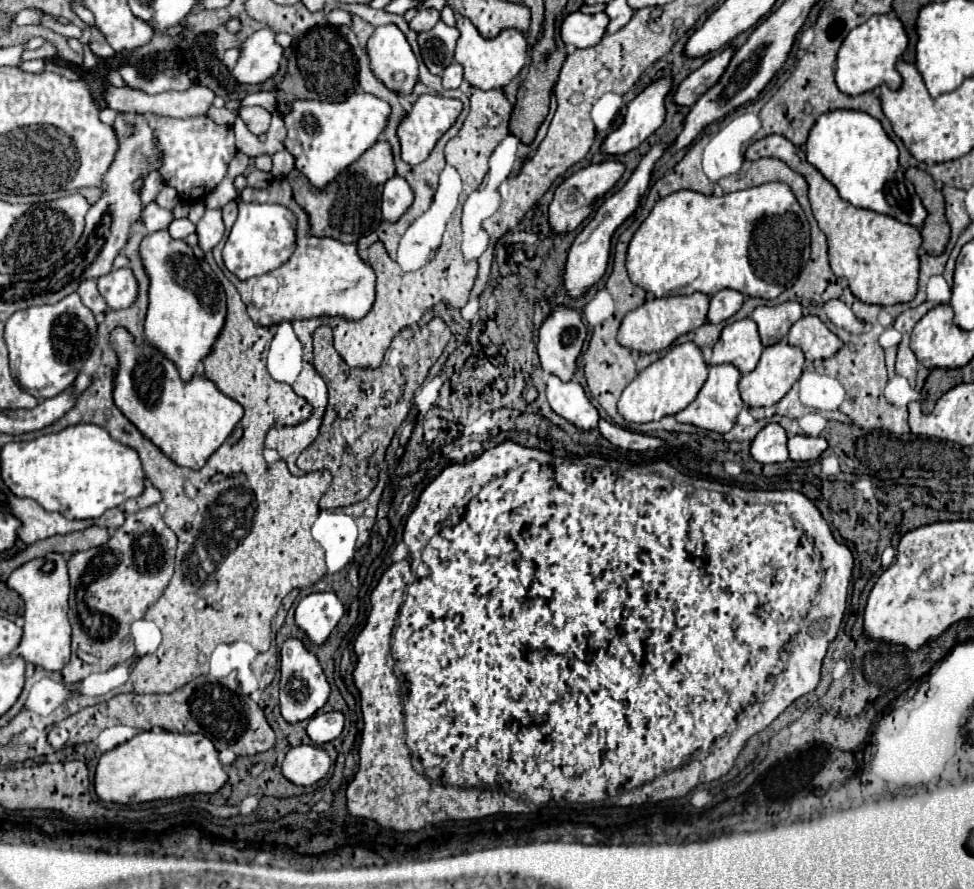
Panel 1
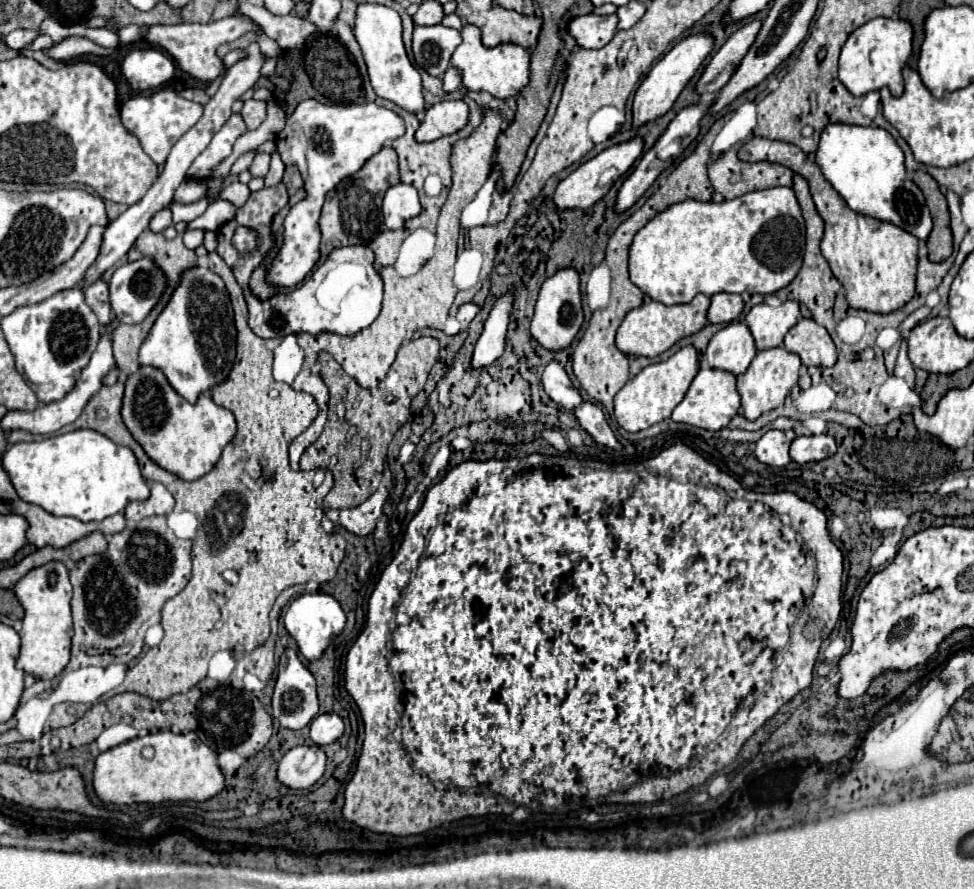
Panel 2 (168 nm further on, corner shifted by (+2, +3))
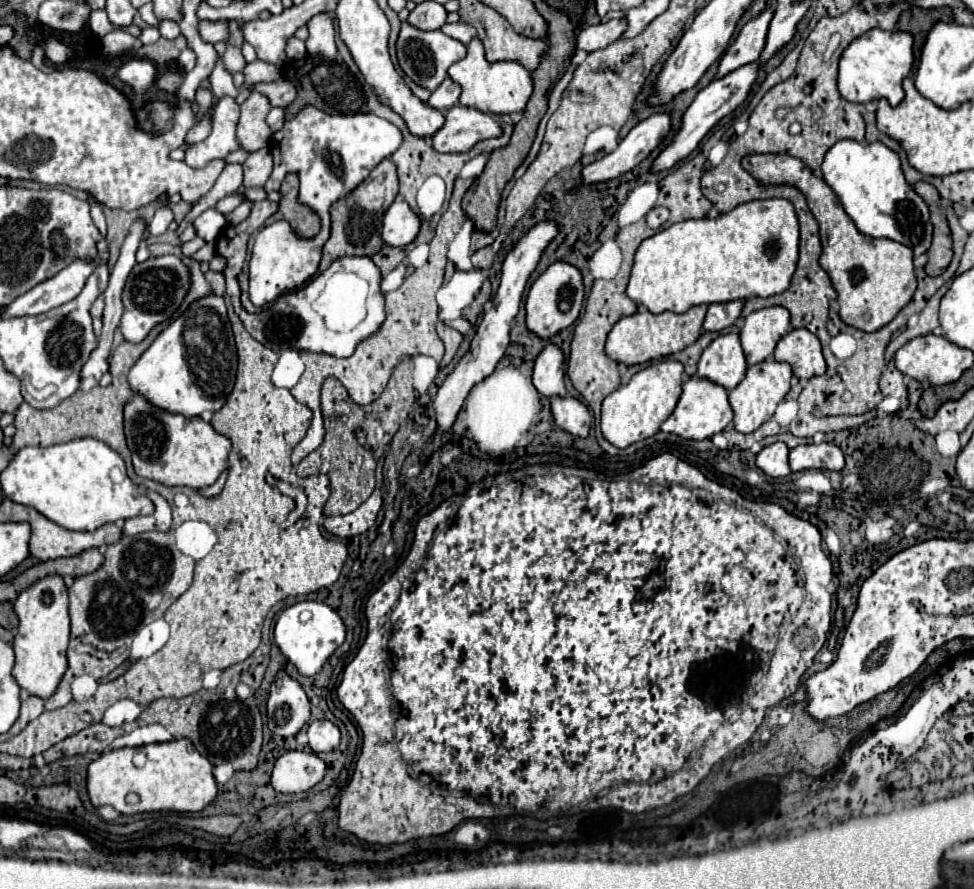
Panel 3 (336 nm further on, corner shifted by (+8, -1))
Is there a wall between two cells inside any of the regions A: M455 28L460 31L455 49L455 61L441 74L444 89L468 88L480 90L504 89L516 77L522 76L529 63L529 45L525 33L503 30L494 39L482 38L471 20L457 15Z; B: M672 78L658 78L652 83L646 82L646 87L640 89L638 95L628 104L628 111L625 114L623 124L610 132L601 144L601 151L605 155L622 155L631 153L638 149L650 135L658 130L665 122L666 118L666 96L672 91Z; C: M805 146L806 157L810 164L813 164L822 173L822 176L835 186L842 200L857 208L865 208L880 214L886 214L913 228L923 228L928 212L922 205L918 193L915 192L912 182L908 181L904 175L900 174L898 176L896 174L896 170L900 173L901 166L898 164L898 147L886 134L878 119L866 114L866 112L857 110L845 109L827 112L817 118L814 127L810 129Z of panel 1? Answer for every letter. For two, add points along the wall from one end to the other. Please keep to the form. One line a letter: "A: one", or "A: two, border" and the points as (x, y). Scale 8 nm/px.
A: two, border (454, 61), (462, 69), (464, 84)
B: one
C: one

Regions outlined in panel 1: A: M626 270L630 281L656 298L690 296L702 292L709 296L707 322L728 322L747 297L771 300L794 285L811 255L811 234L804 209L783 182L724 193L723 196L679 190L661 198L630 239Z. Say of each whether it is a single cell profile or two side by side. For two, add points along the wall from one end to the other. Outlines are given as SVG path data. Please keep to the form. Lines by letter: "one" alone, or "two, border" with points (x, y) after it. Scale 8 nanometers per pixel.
A: two, border (709, 297), (716, 291), (726, 287), (736, 289), (746, 297)

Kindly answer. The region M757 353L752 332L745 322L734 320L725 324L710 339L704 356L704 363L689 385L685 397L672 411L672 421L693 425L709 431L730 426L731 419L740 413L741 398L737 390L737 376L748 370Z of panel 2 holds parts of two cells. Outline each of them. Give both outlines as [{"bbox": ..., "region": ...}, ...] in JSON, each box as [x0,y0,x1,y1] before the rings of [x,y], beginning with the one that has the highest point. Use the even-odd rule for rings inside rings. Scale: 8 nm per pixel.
[{"bbox":[703,320,756,376],"region":[[[734,320],[712,336],[703,361],[712,368],[738,376],[748,370],[756,353],[752,332],[745,322]]]},{"bbox":[671,364,741,431],"region":[[[702,364],[689,385],[685,397],[681,398],[681,403],[673,409],[671,418],[677,423],[685,423],[709,431],[719,431],[730,426],[731,419],[739,414],[740,410],[741,398],[737,390],[737,375]]]}]

